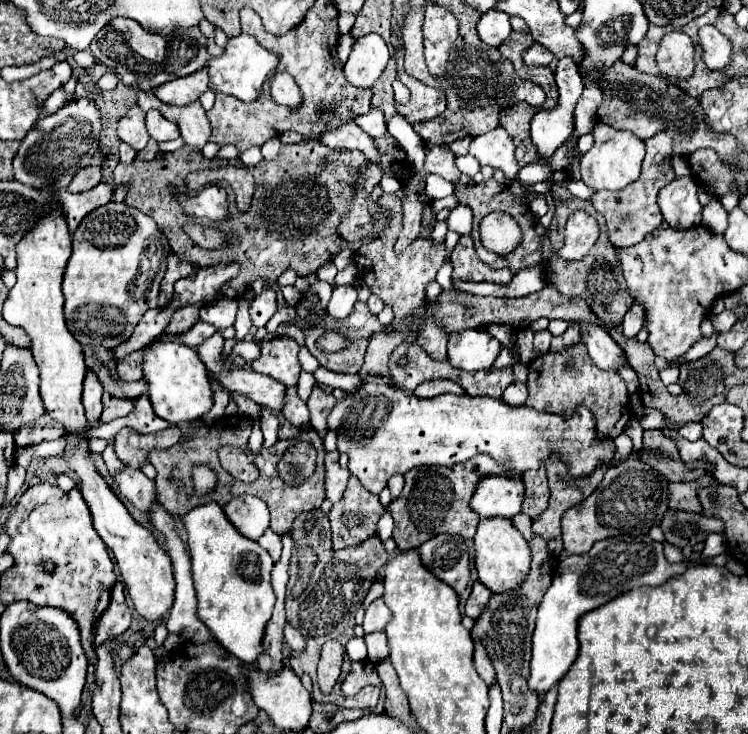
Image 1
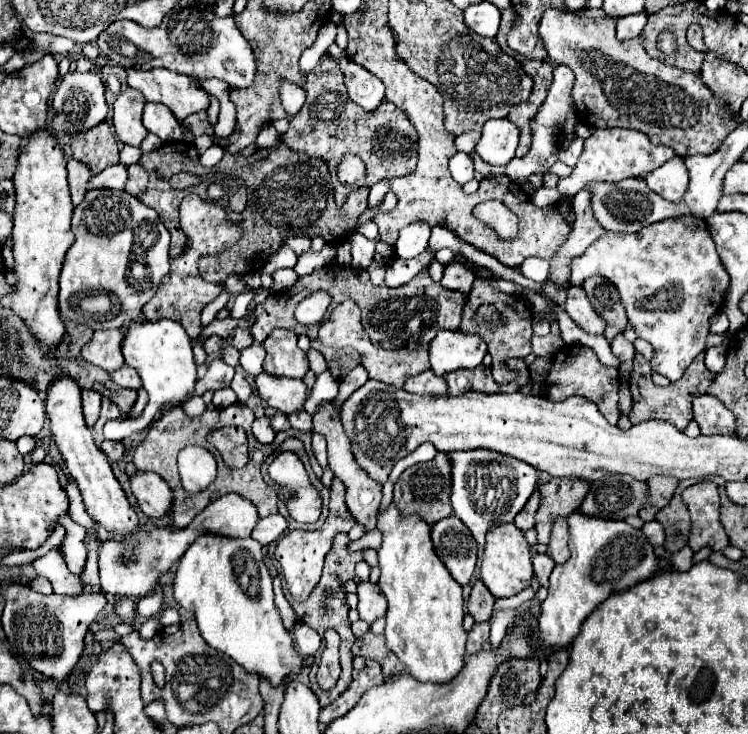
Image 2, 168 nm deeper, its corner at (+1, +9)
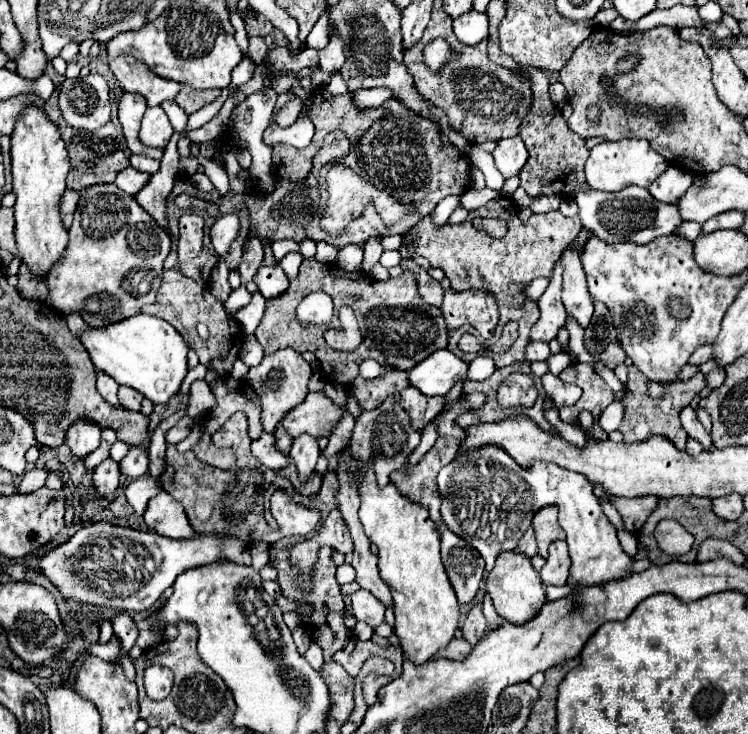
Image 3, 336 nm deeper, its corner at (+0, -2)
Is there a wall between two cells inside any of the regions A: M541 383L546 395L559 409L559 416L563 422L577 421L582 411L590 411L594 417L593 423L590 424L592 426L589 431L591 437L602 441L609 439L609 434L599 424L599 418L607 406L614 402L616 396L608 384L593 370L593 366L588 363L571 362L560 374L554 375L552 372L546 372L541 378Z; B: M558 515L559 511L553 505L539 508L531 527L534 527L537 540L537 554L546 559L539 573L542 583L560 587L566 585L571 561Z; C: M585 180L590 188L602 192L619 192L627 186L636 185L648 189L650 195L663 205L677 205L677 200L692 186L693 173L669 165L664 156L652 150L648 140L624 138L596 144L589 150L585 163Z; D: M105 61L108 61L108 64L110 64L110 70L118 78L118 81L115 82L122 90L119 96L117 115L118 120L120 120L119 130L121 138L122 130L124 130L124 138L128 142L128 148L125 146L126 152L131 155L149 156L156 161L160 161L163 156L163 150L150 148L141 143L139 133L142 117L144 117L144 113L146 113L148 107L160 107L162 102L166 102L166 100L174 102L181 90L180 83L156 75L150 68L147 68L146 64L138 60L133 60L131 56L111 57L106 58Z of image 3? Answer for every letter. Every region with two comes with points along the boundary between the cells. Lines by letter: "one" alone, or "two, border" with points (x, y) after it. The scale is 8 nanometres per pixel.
A: two, border (557, 374), (564, 382), (575, 384), (580, 389), (580, 396), (572, 404), (558, 408)
B: two, border (564, 541), (556, 539), (548, 547), (546, 558)
C: two, border (669, 165), (658, 176), (646, 188)
D: two, border (122, 92), (138, 93), (148, 106)

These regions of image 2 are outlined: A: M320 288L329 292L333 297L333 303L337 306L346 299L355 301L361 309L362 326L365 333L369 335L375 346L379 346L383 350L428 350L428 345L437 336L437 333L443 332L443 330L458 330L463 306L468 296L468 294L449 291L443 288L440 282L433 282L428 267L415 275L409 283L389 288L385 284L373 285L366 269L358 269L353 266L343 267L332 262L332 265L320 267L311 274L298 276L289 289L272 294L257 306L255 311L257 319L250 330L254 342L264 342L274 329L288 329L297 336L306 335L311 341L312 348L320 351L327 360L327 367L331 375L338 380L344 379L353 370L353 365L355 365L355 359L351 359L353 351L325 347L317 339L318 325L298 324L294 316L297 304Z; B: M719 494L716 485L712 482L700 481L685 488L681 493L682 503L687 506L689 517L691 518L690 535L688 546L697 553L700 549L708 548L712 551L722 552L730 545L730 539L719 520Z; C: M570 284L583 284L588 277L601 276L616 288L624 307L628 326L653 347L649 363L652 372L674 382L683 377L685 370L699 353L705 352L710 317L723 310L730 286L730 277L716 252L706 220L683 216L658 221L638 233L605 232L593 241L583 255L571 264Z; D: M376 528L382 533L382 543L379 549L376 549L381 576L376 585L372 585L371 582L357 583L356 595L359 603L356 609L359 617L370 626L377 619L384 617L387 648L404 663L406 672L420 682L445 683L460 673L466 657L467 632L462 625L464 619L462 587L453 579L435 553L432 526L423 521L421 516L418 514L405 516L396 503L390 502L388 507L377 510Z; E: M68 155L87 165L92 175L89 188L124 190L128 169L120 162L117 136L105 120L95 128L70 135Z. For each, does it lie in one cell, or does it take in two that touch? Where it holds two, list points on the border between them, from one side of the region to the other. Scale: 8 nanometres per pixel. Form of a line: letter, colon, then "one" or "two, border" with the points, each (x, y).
A: one
B: one
C: one
D: two, border (377, 584), (386, 599), (387, 608), (384, 616)
E: two, border (120, 162), (111, 164), (92, 176)

